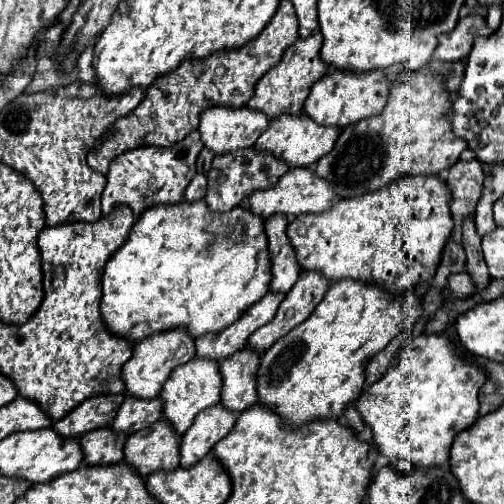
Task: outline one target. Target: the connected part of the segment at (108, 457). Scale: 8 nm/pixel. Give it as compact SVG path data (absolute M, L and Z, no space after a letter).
M110 428L88 432L80 438L80 448L84 454L82 462L88 466L118 464L124 458L124 442L126 434L114 434Z

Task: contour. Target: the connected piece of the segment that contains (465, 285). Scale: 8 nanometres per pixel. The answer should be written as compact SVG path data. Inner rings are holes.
M466 272L448 276L448 288L454 298L468 298L474 294L474 284Z

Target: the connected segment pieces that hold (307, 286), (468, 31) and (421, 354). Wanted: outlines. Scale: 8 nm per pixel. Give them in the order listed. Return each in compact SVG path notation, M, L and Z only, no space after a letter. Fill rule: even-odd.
M304 272L294 288L284 296L276 316L250 336L248 348L256 354L262 354L268 346L286 336L286 332L296 328L312 314L314 306L322 300L328 286L330 282L324 280L324 276L318 272Z
M480 16L460 18L450 34L438 36L438 48L434 50L434 58L438 58L440 62L464 60L470 54L476 36L490 36L490 34L492 30Z
M418 336L399 350L396 360L378 382L362 390L356 402L356 410L360 412L364 424L370 426L374 446L382 456L390 460L390 466L394 470L402 474L412 474L418 468L446 466L456 434L470 428L478 418L478 390L484 384L484 378L484 370L480 370L474 362L460 358L454 350L454 344L446 336Z

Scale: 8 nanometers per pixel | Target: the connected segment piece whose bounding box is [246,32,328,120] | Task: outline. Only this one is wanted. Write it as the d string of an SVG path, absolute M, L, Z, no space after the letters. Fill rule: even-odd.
M314 32L308 38L298 38L296 44L292 44L278 66L274 66L264 78L258 80L256 84L256 92L252 96L252 100L246 104L246 108L256 110L256 112L264 112L270 120L280 116L280 114L292 114L298 116L302 112L302 102L308 98L312 84L316 84L316 80L320 80L326 72L328 66L320 60L320 46L322 46L322 34Z

